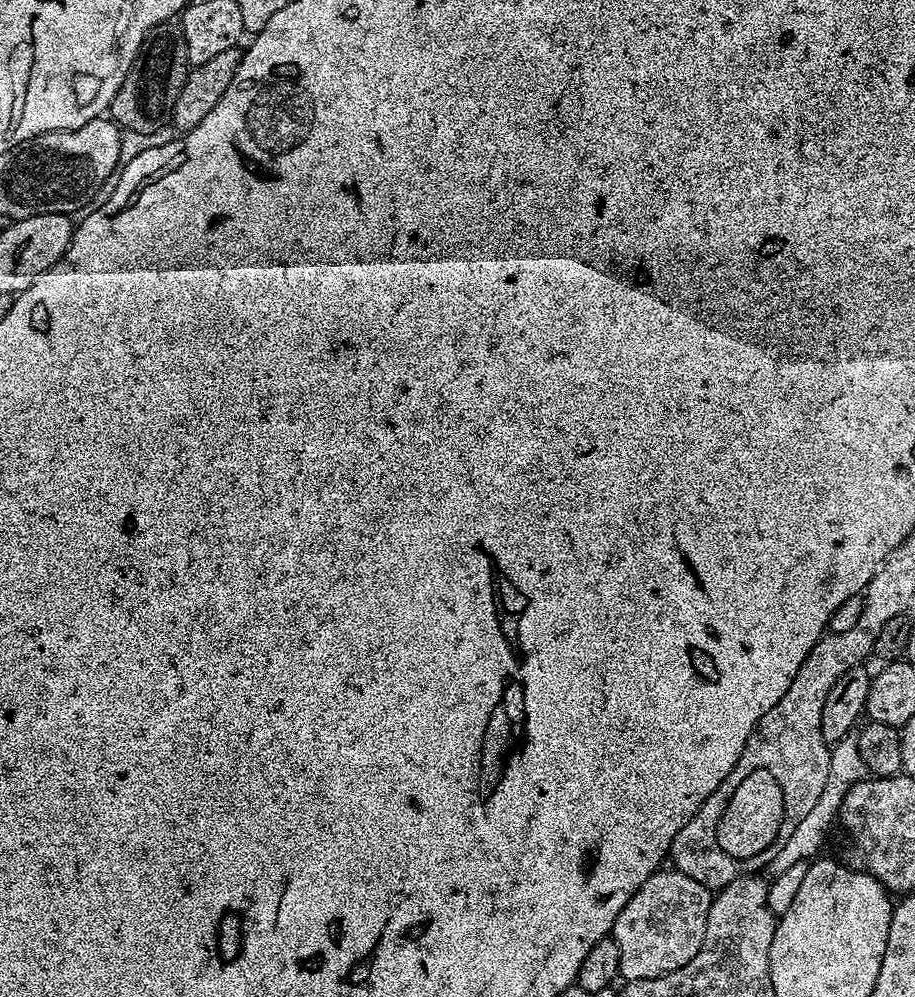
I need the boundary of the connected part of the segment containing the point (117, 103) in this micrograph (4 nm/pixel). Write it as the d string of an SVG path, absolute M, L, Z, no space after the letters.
M165 22L146 34L118 94L112 100L111 119L121 129L141 132L151 137L163 124L169 123L172 107L186 82L190 65L186 54L186 38L179 23Z

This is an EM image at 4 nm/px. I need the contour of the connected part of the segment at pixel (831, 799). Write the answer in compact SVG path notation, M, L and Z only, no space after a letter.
M855 735L843 736L839 742L831 745L830 748L830 770L826 778L826 786L822 786L822 798L818 798L817 804L808 811L806 818L794 826L794 834L786 838L784 844L775 849L776 857L772 860L772 872L779 874L791 868L803 865L811 861L817 855L816 852L828 840L828 831L832 828L832 823L837 823L840 815L840 807L844 801L844 796L858 781L865 779L866 769L862 762L862 756L858 754L858 742Z

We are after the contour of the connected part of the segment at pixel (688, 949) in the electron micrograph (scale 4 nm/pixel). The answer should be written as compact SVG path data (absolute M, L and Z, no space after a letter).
M657 870L653 876L646 878L637 892L633 892L632 897L622 906L618 918L614 922L610 933L611 939L615 940L620 955L620 976L625 981L649 980L670 974L698 950L702 950L702 938L706 938L706 918L710 914L713 893L706 886L694 882L694 878L686 878L686 874L675 870Z

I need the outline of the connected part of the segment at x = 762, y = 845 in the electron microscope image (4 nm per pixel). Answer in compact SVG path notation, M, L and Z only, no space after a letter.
M751 772L738 782L738 790L730 794L730 802L726 802L726 810L722 810L722 818L716 827L718 846L730 858L760 858L768 847L776 844L778 830L784 821L784 799L782 786L769 772Z

